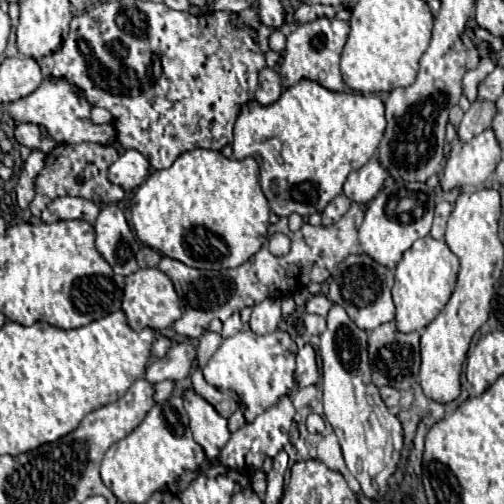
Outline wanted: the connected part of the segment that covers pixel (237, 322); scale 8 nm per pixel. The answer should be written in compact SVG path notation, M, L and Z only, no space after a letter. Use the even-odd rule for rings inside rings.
M234 313L228 321L224 321L224 329L222 329L222 337L232 337L236 335L238 331L242 329L242 319L240 319L240 313Z

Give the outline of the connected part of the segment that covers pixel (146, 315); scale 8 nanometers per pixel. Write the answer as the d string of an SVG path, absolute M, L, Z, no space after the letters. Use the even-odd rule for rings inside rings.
M138 269L134 275L126 277L122 309L126 313L128 325L134 331L142 331L144 327L162 331L166 327L170 327L182 315L180 303L178 303L178 295L174 291L174 285L160 269Z

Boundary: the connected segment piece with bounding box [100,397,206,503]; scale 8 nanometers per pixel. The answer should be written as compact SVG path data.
M170 397L166 403L156 403L130 435L106 451L100 463L100 475L120 503L146 503L152 493L176 481L184 471L198 469L204 459L202 447L192 439L182 397Z

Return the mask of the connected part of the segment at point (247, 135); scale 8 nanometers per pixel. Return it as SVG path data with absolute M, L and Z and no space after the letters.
M302 79L298 85L284 89L282 97L268 107L256 101L250 101L242 107L234 125L233 157L252 157L258 161L262 191L270 203L270 209L278 217L290 217L292 213L310 217L314 213L322 213L326 205L342 193L342 185L350 171L370 161L370 157L378 151L384 129L384 103L378 95L336 93L324 89L316 81Z

